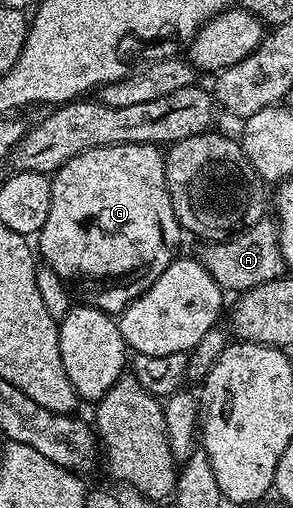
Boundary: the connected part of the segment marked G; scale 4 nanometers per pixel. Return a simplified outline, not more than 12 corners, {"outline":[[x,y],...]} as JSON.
{"outline":[[155,145],[51,174],[43,264],[113,315],[178,257]]}

